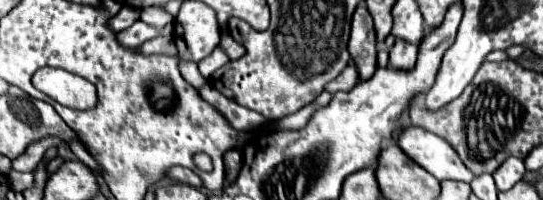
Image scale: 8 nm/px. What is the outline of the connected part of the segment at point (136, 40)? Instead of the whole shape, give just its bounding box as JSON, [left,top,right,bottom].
[117,20,171,48]

